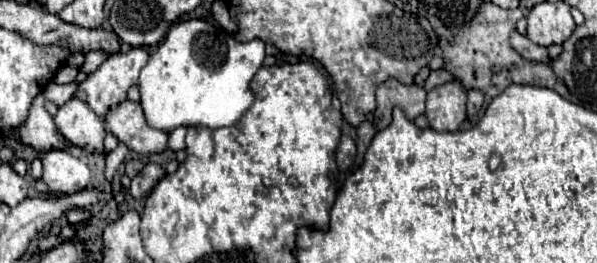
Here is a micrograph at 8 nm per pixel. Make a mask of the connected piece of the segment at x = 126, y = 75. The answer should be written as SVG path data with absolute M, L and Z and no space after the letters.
M131 47L125 53L119 51L119 53L109 55L95 73L89 73L89 77L83 83L79 83L75 97L89 103L89 107L103 119L111 107L115 107L117 103L123 103L127 99L127 91L129 91L129 87L137 85L139 71L147 63L147 59L149 59L149 53L143 47Z

